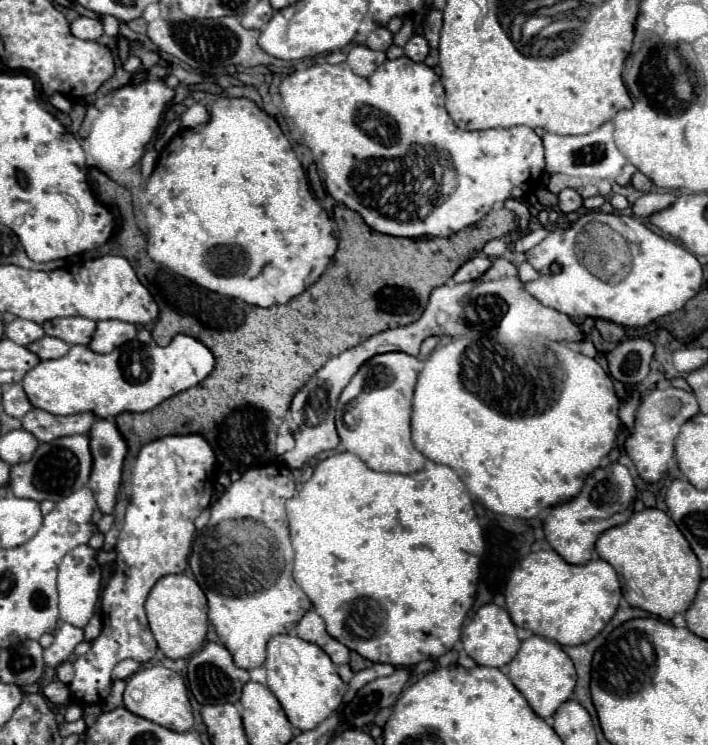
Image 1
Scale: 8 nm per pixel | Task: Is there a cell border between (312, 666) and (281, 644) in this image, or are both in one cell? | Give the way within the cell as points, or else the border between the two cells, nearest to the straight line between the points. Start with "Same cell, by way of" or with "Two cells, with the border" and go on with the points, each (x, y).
Same cell, by way of (296, 647)

